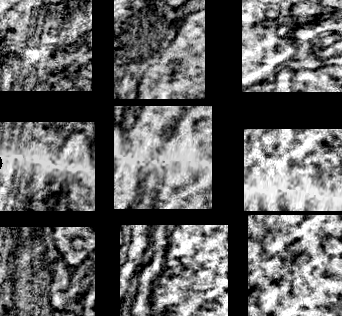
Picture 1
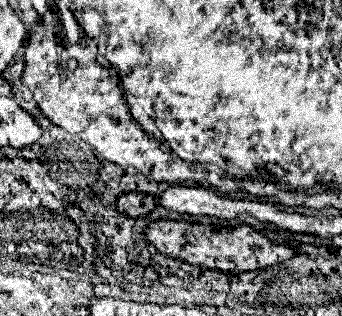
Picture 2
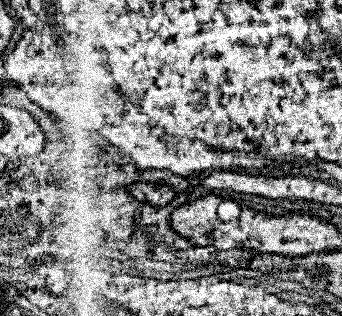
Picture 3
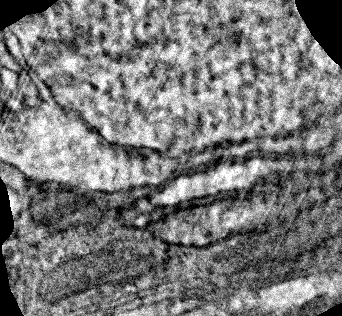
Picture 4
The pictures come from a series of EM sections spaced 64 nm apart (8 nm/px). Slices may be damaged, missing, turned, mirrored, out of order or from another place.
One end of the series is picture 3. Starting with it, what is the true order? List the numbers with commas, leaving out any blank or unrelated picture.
3, 2, 1, 4

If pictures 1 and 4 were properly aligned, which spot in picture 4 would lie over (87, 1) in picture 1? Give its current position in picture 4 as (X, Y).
(73, 272)

